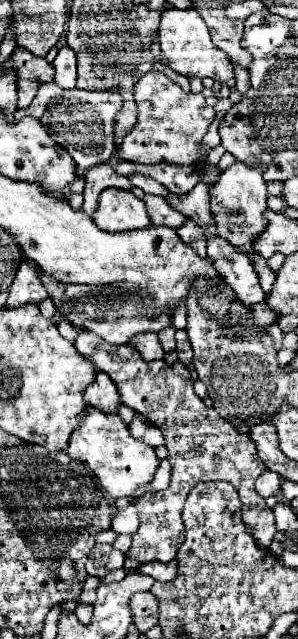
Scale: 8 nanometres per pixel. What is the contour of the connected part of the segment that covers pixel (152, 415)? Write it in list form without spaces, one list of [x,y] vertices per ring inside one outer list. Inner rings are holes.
[[[76,327],[76,349],[88,355],[98,371],[110,375],[118,385],[122,403],[136,409],[150,423],[158,425],[164,433],[168,458],[172,463],[170,485],[158,493],[146,493],[134,501],[140,517],[140,527],[132,535],[132,547],[126,557],[136,561],[162,561],[168,563],[176,559],[180,545],[184,543],[184,523],[182,505],[190,489],[200,481],[228,481],[232,483],[242,501],[242,519],[248,533],[260,543],[260,547],[270,547],[274,533],[274,513],[268,509],[266,501],[256,493],[254,481],[266,469],[262,459],[256,455],[256,447],[246,433],[238,433],[236,427],[222,419],[214,407],[206,407],[204,401],[194,393],[194,383],[190,381],[190,371],[186,365],[176,361],[168,365],[166,361],[144,361],[132,345],[110,345],[96,333]]]

